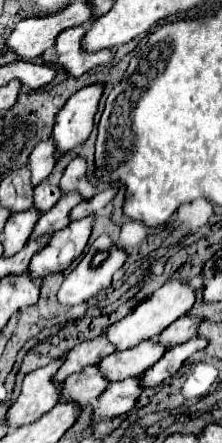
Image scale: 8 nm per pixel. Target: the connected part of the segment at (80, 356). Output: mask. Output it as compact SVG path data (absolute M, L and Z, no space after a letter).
M98 336L94 340L88 340L88 342L82 342L82 344L74 346L66 354L64 364L54 374L54 384L62 384L70 374L82 372L82 368L98 364L102 358L106 358L112 352L114 352L114 346L104 336Z

